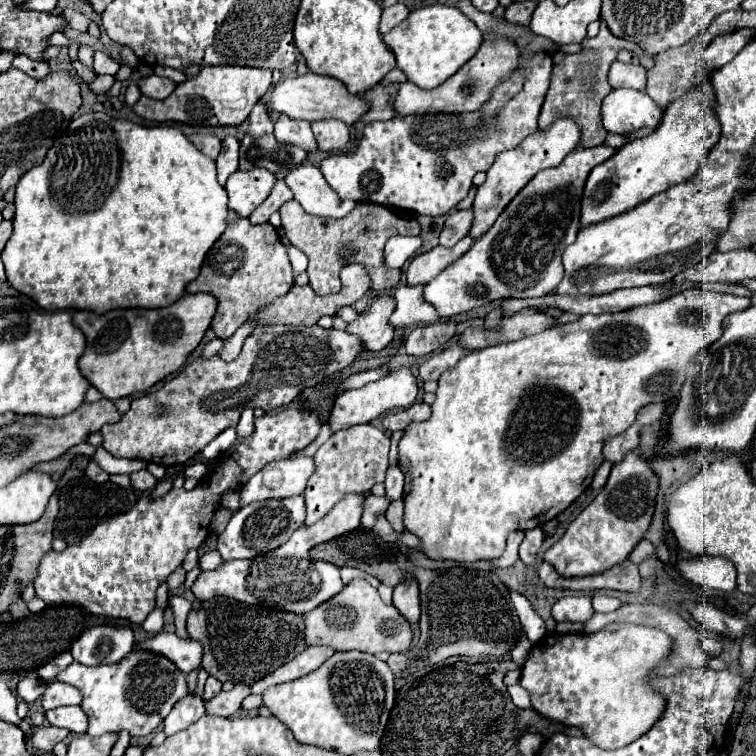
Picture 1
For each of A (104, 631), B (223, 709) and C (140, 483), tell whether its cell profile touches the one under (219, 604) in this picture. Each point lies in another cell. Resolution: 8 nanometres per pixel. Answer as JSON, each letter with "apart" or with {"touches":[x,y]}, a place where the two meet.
{"A":"apart","B":{"touches":[242,684]},"C":"apart"}

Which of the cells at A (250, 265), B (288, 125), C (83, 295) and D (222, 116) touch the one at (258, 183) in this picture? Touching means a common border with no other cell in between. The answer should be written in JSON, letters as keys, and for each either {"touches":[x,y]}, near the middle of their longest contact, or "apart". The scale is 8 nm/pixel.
{"A":{"touches":[237,214]},"B":"apart","C":{"touches":[226,198]},"D":"apart"}

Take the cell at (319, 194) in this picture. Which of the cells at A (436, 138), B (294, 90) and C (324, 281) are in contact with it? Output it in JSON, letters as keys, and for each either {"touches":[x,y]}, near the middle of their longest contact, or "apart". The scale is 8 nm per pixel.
{"A":{"touches":[333,188]},"B":"apart","C":{"touches":[322,215]}}

